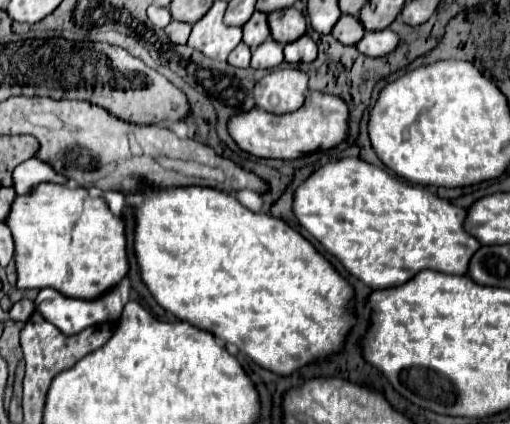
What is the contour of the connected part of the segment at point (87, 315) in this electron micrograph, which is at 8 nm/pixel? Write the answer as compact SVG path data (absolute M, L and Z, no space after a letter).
M113 287L109 291L105 291L103 295L95 297L95 299L73 299L73 297L65 297L61 293L55 293L55 289L41 289L37 299L35 299L35 311L41 313L41 317L49 323L53 323L59 331L63 331L65 335L75 335L91 325L101 325L105 321L117 321L123 309L123 301L119 295L119 289Z

